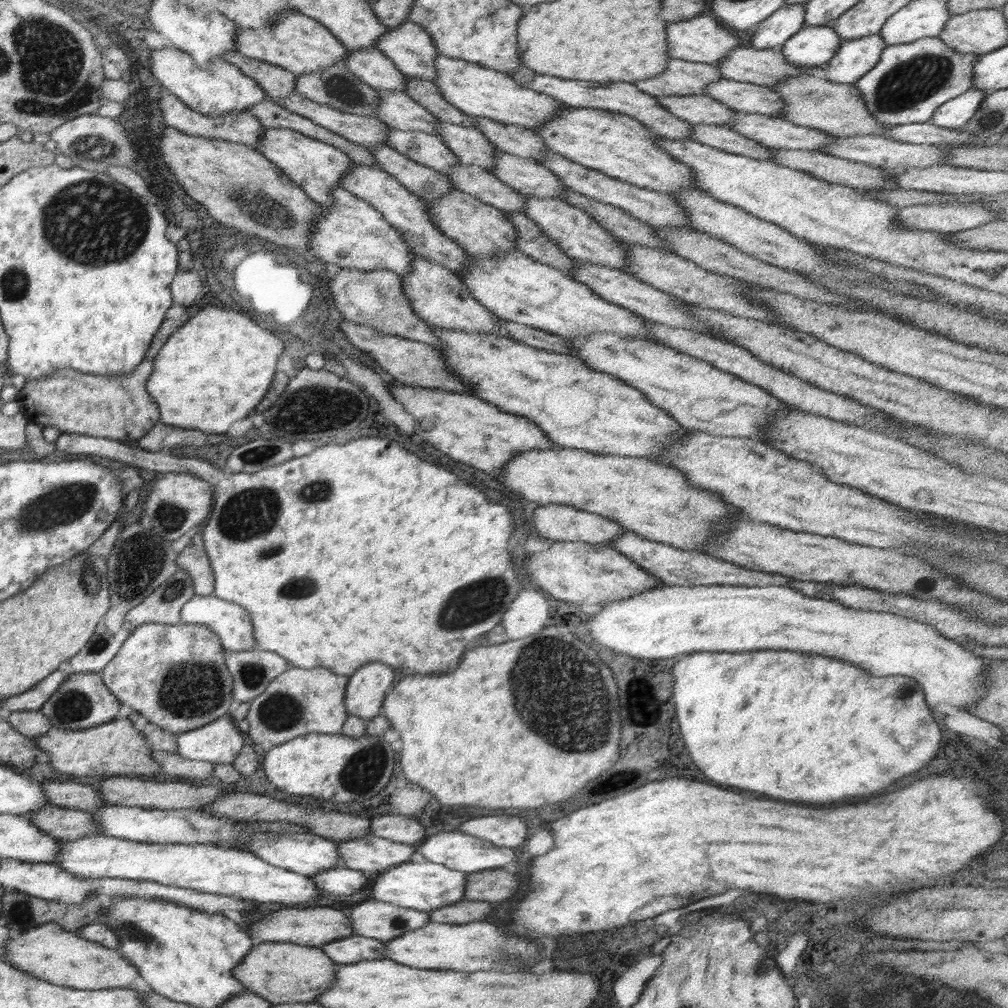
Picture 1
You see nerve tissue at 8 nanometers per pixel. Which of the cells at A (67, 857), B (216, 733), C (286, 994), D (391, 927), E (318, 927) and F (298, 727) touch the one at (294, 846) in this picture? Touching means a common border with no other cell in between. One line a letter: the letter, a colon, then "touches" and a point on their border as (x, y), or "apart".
A: touches (275, 865)
B: apart
C: apart
D: apart
E: apart
F: apart

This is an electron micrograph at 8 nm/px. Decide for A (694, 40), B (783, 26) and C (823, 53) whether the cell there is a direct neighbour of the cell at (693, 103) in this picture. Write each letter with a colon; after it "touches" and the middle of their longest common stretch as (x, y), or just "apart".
A: apart
B: apart
C: apart

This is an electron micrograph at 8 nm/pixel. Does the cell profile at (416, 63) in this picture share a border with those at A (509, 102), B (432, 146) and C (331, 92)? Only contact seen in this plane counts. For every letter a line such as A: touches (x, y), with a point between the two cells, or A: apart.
A: touches (434, 67)
B: apart
C: apart

